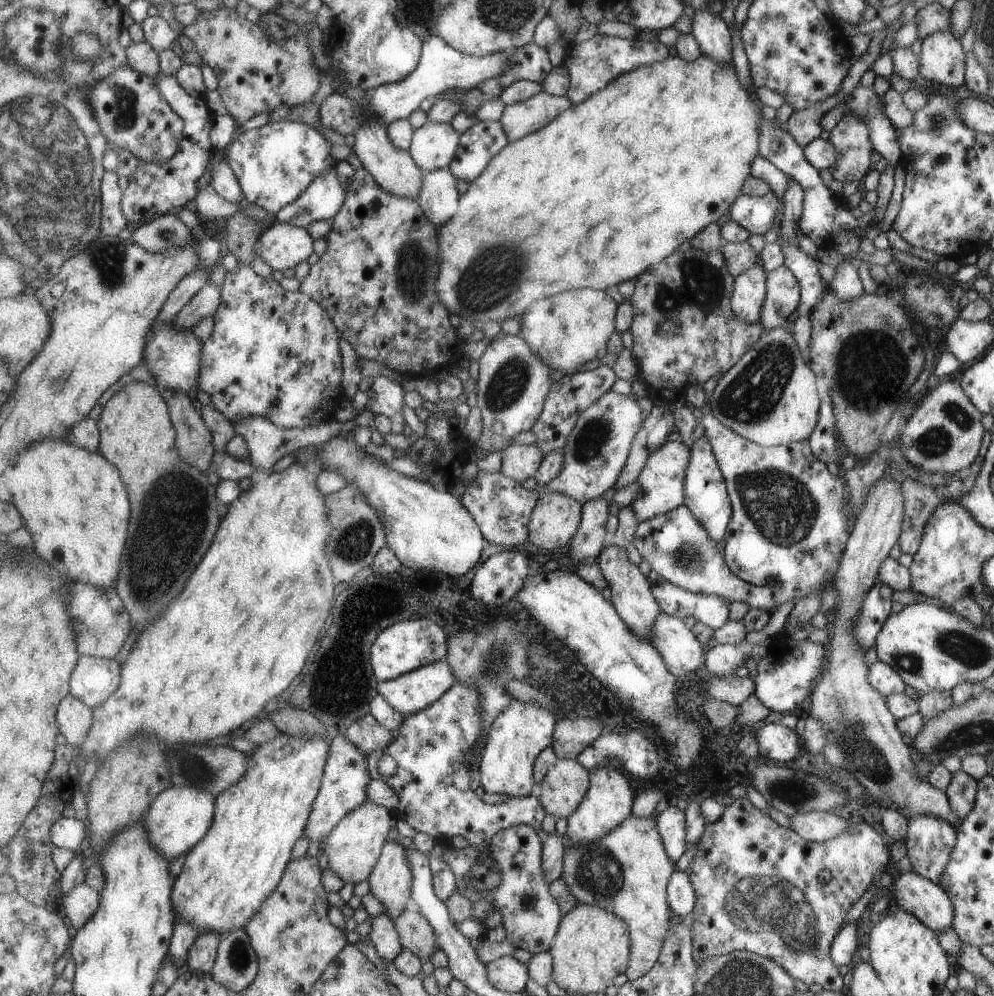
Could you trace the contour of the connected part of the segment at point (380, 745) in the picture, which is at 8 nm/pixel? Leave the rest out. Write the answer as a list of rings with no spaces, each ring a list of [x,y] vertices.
[[[369,712],[364,717],[355,721],[345,731],[349,742],[359,747],[359,750],[369,758],[372,752],[376,750],[385,750],[393,740],[393,731],[385,728],[379,721]]]

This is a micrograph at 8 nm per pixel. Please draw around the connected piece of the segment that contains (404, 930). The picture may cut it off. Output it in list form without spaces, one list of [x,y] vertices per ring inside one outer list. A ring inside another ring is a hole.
[[[405,911],[396,921],[405,949],[412,950],[425,961],[438,950],[438,936],[429,919],[419,911]]]

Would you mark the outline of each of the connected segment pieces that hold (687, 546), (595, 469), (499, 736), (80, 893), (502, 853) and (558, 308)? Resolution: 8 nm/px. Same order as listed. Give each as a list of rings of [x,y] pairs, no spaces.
[[[681,505],[669,513],[640,522],[634,546],[641,556],[651,563],[664,579],[673,586],[683,587],[694,593],[722,596],[727,603],[743,601],[751,612],[775,610],[772,588],[769,585],[757,586],[739,578],[726,563],[724,542],[717,542],[710,537],[707,529],[687,505]]]
[[[608,390],[579,417],[565,446],[563,470],[549,484],[537,488],[540,498],[547,493],[561,493],[585,504],[598,499],[609,488],[615,488],[629,460],[633,441],[644,422],[643,410],[634,396]]]
[[[515,699],[492,724],[490,735],[486,742],[484,752],[479,762],[480,782],[483,790],[493,794],[505,794],[508,798],[515,799],[526,797],[538,792],[538,785],[534,777],[535,763],[539,753],[542,753],[554,741],[554,730],[558,724],[557,715],[546,707],[537,703],[524,703]]]
[[[85,882],[73,887],[59,901],[64,908],[62,914],[69,918],[70,924],[78,931],[97,912],[101,897],[98,890]]]
[[[525,823],[509,827],[492,838],[489,849],[502,883],[486,896],[502,915],[503,926],[507,931],[506,941],[533,955],[550,952],[563,914],[542,870],[543,844],[537,829]]]
[[[581,288],[563,292],[535,302],[535,306],[531,306],[531,310],[523,316],[517,335],[524,338],[531,345],[531,350],[552,369],[572,375],[578,373],[585,362],[603,358],[608,353],[608,342],[616,331],[619,305],[603,290]]]

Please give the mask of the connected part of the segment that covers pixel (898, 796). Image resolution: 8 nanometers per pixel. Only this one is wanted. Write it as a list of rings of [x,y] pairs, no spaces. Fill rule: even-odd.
[[[888,470],[881,475],[866,490],[861,508],[856,514],[854,525],[851,529],[850,540],[843,550],[842,562],[834,574],[834,589],[838,594],[838,609],[835,610],[833,623],[828,627],[829,640],[827,642],[828,654],[824,658],[824,671],[820,674],[819,682],[809,698],[811,705],[809,717],[820,720],[826,732],[826,741],[823,756],[827,766],[847,770],[855,780],[858,780],[866,792],[877,802],[881,810],[891,809],[899,812],[905,818],[931,815],[938,819],[946,820],[953,828],[957,828],[960,818],[950,809],[949,799],[944,791],[933,788],[925,777],[920,777],[913,768],[912,754],[901,740],[900,730],[897,728],[896,718],[887,708],[887,702],[868,682],[869,668],[863,664],[865,651],[854,640],[853,628],[857,621],[856,614],[860,611],[862,600],[871,585],[876,582],[878,570],[887,558],[893,544],[898,542],[899,533],[902,532],[902,518],[905,512],[903,506],[904,496],[900,489],[900,475]]]

